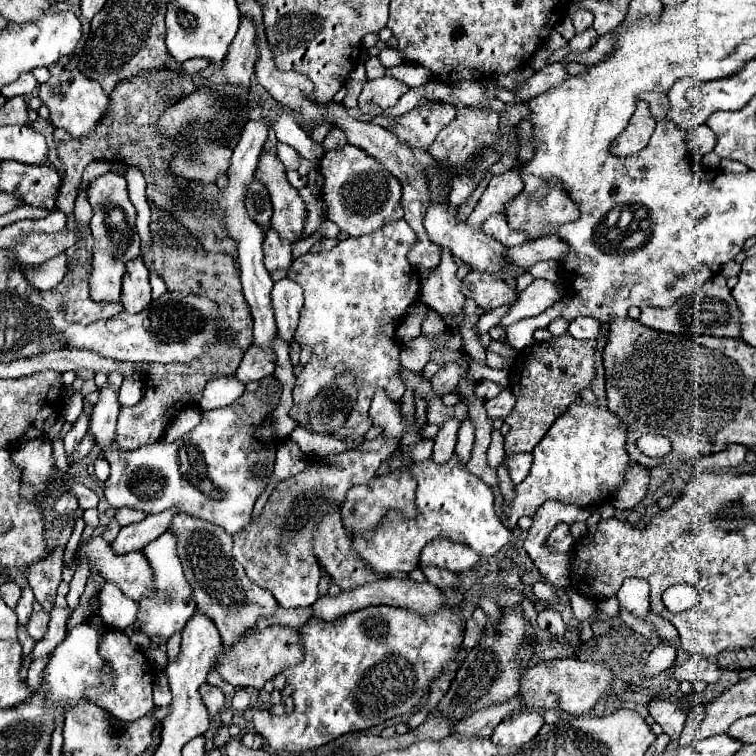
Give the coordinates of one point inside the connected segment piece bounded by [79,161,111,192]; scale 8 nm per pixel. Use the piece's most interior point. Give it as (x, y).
(95, 169)

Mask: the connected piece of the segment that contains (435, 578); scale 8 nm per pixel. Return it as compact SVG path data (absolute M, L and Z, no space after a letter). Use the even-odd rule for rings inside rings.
M420 565L426 581L430 581L432 585L440 587L440 589L456 589L458 585L458 577L452 571L440 569L440 567L432 567L432 565Z

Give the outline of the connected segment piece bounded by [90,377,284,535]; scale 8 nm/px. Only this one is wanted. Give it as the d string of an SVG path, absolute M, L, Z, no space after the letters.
M264 377L258 391L246 391L232 405L202 413L200 425L182 439L172 443L160 439L150 447L126 453L108 447L114 439L116 417L120 411L118 393L112 383L106 383L98 391L100 399L92 411L90 433L96 437L106 461L110 463L110 477L104 483L104 495L114 509L130 507L144 511L146 515L158 515L170 507L178 507L178 513L220 525L230 535L242 531L250 523L254 503L270 483L276 451L284 443L274 431L274 411L282 395L280 381Z

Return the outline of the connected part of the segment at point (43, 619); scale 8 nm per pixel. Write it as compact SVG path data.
M40 611L40 613L32 613L32 619L30 619L30 623L26 625L28 635L30 635L34 641L40 641L40 639L46 635L48 621L50 621L50 615L46 615L44 611Z

